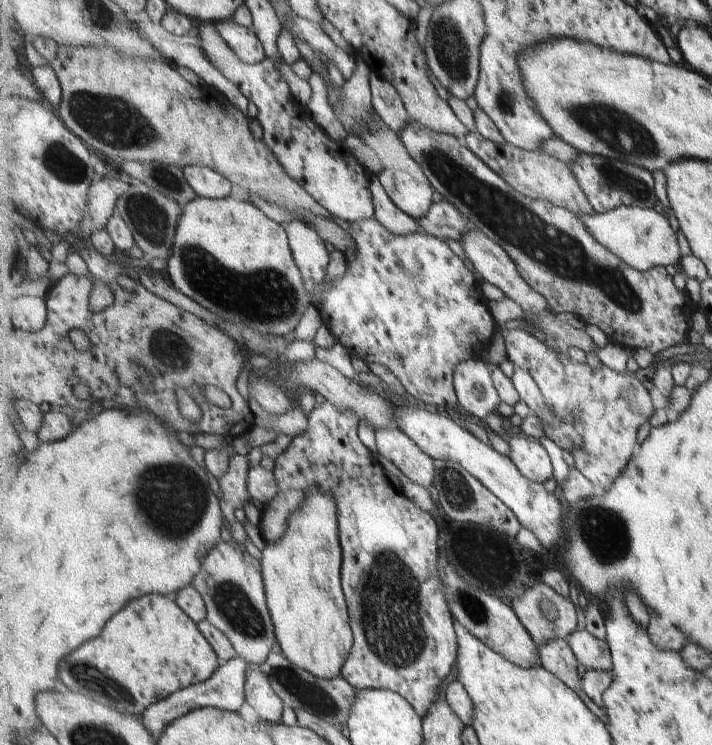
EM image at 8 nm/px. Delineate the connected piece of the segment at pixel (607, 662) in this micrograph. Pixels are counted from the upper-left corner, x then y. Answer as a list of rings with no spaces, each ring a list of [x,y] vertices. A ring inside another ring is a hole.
[[[586,629],[575,630],[568,641],[577,660],[586,669],[613,671],[610,645],[606,641],[599,640]]]

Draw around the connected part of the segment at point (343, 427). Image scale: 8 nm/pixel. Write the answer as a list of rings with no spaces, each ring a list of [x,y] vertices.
[[[325,400],[322,404],[318,405],[311,416],[309,416],[309,427],[305,434],[295,436],[290,442],[291,446],[277,458],[274,465],[274,474],[277,478],[277,496],[271,500],[265,510],[261,513],[261,519],[259,523],[259,530],[262,534],[265,542],[279,542],[283,538],[283,534],[287,532],[287,520],[293,512],[297,512],[301,508],[301,504],[305,502],[307,498],[307,492],[311,492],[313,488],[319,488],[322,492],[327,494],[333,494],[337,504],[339,504],[339,525],[340,525],[340,540],[342,545],[342,588],[350,609],[350,622],[351,628],[354,632],[354,648],[351,650],[351,655],[347,658],[347,663],[343,666],[342,677],[345,678],[352,686],[358,689],[388,689],[401,696],[405,697],[407,702],[413,706],[413,709],[422,719],[431,712],[433,704],[437,700],[437,692],[439,692],[439,686],[441,682],[451,674],[451,666],[455,664],[457,660],[457,634],[456,634],[456,622],[454,616],[449,610],[449,604],[447,604],[447,596],[443,592],[443,586],[441,586],[441,578],[439,578],[439,568],[437,568],[437,562],[439,562],[439,528],[437,528],[437,522],[435,518],[425,512],[423,508],[419,508],[417,504],[413,504],[400,489],[396,489],[395,485],[391,484],[387,473],[383,469],[383,466],[375,460],[374,452],[371,452],[363,442],[361,442],[361,436],[359,436],[359,420],[353,414],[343,414],[341,410],[338,410],[330,401]]]

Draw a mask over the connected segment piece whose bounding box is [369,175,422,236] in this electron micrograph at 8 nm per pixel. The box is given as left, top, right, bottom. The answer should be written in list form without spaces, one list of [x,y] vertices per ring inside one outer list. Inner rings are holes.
[[[375,175],[373,184],[369,184],[373,194],[375,217],[387,230],[391,230],[395,236],[409,236],[420,233],[421,226],[416,219],[409,217],[402,209],[399,209],[387,194],[387,190],[381,185],[378,175]]]

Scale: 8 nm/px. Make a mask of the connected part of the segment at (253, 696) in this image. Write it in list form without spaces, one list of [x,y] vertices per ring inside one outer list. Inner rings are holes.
[[[249,663],[245,701],[253,707],[263,723],[283,722],[284,702],[273,689],[269,676],[256,663]]]

